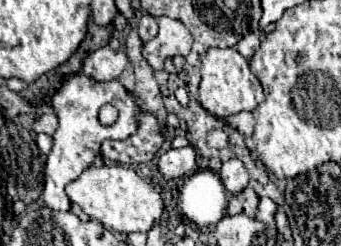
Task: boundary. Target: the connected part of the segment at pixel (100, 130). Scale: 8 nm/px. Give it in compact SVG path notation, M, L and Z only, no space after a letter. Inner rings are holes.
M70 74L62 80L62 86L56 90L52 98L52 108L58 116L58 128L52 134L52 148L46 156L44 166L44 192L42 200L52 210L70 210L70 200L64 192L66 184L76 180L98 156L100 144L108 138L126 140L138 130L138 114L142 114L142 106L132 92L124 88L120 80L110 82L94 82L94 78L86 78L86 74ZM104 104L116 104L118 120L112 126L102 126L98 120L98 108Z

